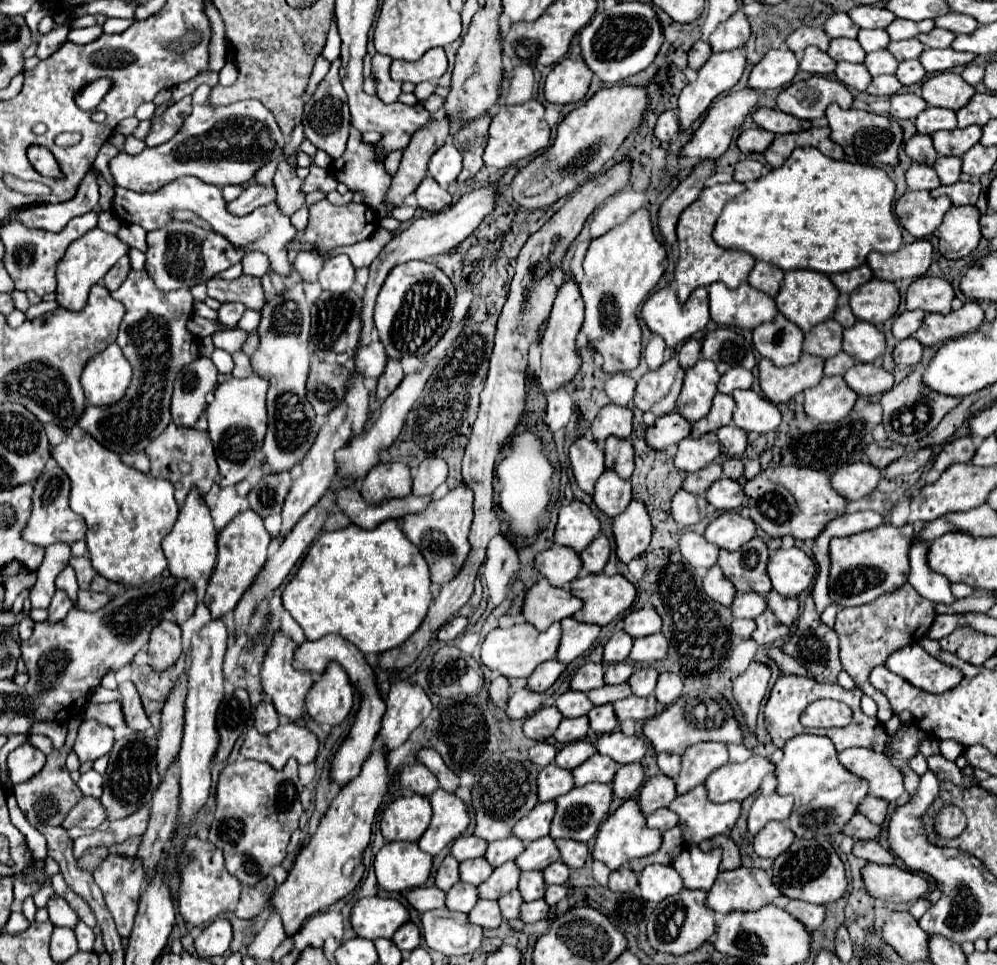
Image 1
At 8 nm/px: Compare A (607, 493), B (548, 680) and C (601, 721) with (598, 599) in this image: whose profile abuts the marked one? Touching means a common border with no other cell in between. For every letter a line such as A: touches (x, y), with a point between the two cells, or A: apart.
A: apart
B: apart
C: apart

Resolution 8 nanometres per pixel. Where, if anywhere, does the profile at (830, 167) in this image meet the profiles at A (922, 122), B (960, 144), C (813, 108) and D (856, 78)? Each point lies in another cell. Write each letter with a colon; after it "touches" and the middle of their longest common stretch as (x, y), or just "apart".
A: apart
B: apart
C: apart
D: apart

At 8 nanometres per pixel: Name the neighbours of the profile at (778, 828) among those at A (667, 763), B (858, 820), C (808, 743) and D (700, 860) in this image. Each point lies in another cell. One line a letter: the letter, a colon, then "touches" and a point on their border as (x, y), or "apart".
A: apart
B: apart
C: touches (791, 829)
D: apart

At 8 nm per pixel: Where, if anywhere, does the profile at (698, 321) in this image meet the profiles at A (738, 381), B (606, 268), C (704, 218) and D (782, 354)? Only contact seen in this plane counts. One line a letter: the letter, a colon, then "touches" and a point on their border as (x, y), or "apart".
A: apart
B: touches (643, 303)
C: touches (689, 295)
D: apart

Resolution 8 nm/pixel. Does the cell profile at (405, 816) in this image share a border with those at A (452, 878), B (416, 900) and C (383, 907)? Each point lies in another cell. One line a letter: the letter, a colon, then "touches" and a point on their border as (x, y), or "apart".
A: apart
B: apart
C: apart

